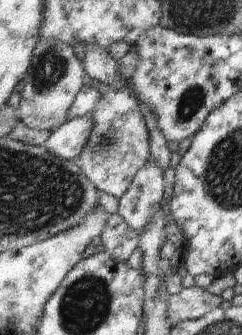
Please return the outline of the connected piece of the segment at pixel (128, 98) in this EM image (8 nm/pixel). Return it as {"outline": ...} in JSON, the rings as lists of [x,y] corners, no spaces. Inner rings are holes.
{"outline":[[[110,89],[90,114],[94,127],[77,160],[83,174],[99,193],[120,199],[129,190],[135,173],[150,156],[150,134],[141,114],[138,100],[127,89]]]}

